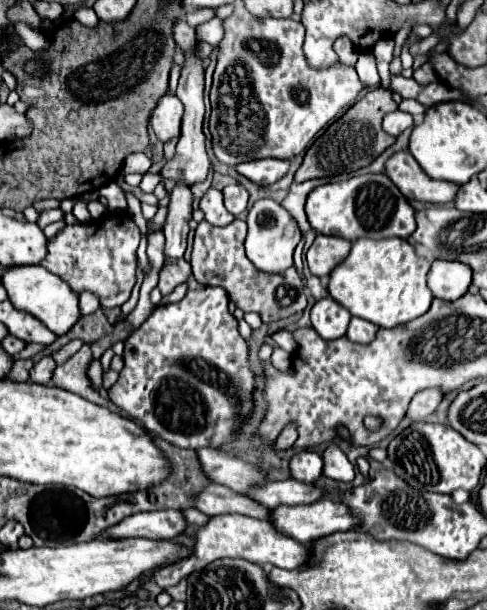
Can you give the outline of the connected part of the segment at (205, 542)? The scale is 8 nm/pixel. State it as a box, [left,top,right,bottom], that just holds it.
[152,514,308,590]

